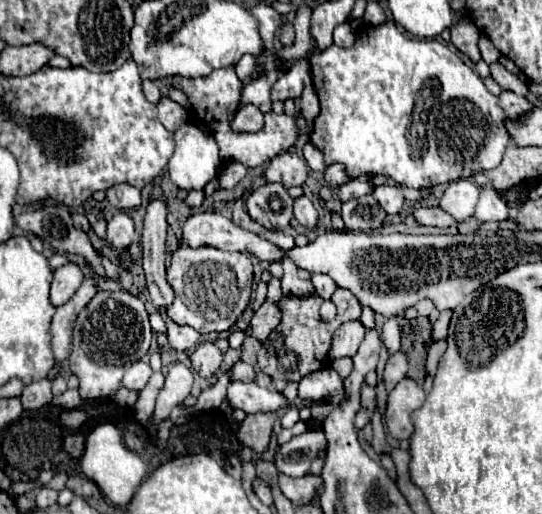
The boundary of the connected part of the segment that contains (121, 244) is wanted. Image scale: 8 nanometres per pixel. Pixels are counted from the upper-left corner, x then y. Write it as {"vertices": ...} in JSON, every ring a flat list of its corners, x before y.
{"vertices":[[115,214,109,224,107,224,107,244,117,250,123,252,133,244,135,238,135,228,133,228,133,220,127,214]]}

